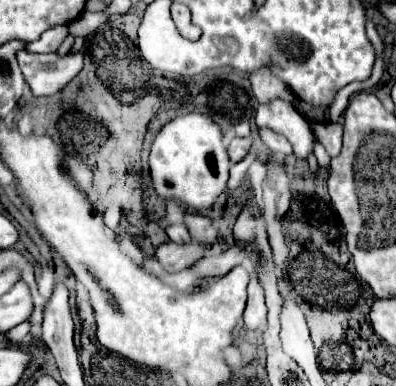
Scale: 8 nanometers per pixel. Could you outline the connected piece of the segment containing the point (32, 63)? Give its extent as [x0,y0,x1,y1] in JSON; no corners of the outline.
[19,50,84,96]

